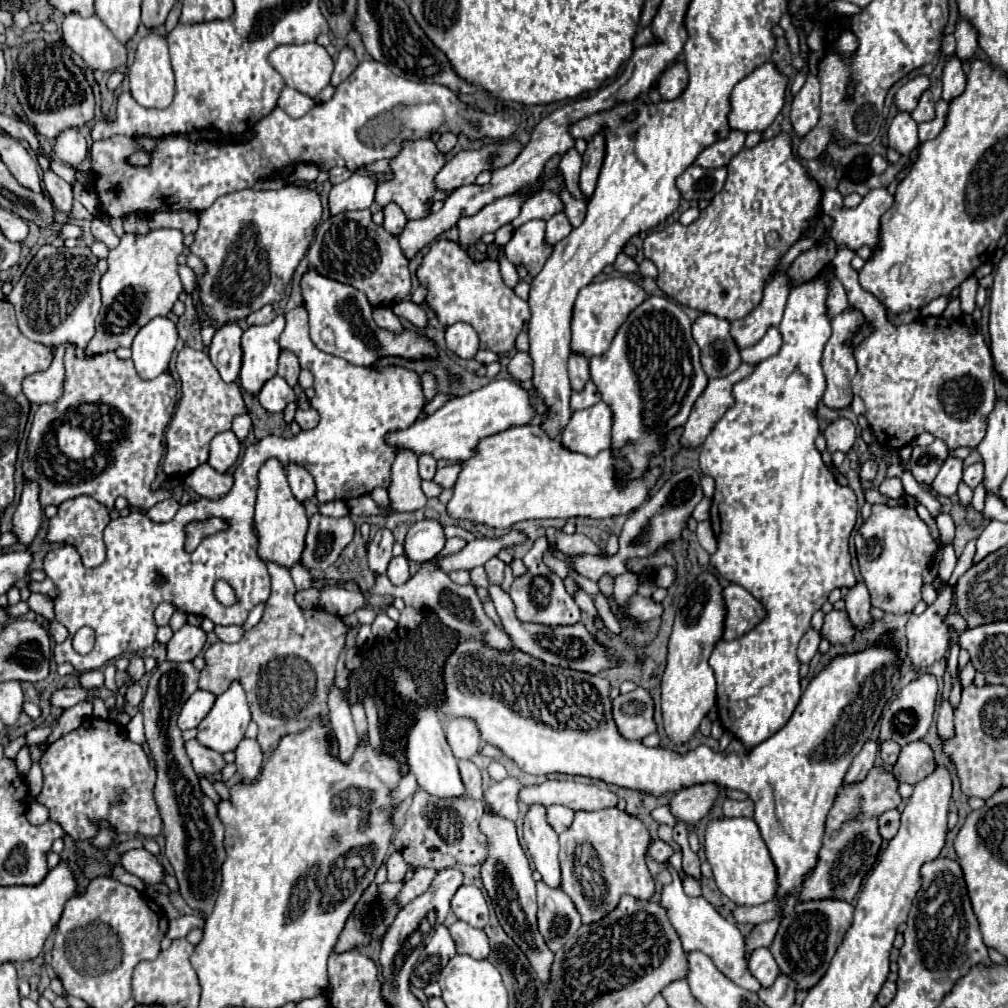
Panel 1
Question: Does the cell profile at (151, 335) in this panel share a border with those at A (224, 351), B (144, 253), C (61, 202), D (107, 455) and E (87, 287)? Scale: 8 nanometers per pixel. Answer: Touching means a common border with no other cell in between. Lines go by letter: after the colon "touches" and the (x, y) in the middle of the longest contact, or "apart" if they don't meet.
A: apart
B: touches (144, 325)
C: apart
D: touches (142, 376)
E: apart

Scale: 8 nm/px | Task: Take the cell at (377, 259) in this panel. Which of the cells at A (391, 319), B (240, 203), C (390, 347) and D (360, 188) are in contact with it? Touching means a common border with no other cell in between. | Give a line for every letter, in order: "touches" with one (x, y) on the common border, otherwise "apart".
A: touches (383, 305)
B: touches (313, 238)
C: touches (344, 283)
D: touches (351, 210)

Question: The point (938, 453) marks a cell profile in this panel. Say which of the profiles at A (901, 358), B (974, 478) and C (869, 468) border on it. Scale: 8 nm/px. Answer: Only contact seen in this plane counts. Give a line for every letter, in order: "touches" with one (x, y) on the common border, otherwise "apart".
A: touches (943, 441)
B: apart
C: apart

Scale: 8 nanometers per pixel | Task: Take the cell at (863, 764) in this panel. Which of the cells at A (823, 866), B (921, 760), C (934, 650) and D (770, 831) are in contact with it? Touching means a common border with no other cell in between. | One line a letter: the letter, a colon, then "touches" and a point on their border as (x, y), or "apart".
A: touches (862, 779)
B: apart
C: apart
D: touches (853, 760)

